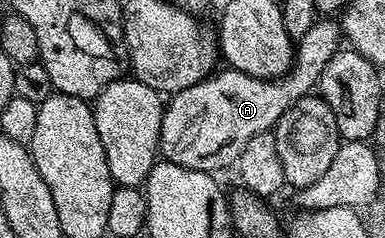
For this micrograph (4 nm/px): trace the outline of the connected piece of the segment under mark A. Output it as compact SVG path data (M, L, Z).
M322 18L312 26L312 30L308 30L308 34L304 34L302 40L297 41L293 64L277 80L252 78L227 67L226 72L215 71L206 79L173 93L162 113L158 139L161 159L188 170L211 174L218 174L229 164L231 167L256 134L271 131L280 114L284 114L292 102L311 95L317 89L320 74L324 74L324 66L328 66L328 58L339 51L339 25L333 19Z

